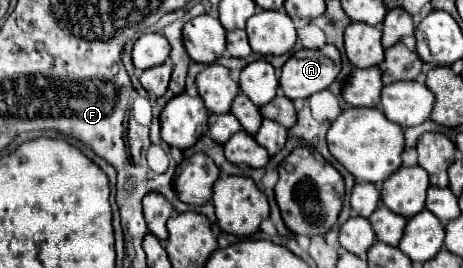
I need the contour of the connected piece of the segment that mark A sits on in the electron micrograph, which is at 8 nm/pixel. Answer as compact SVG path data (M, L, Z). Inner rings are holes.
M335 45L321 49L295 51L281 69L279 85L285 97L307 99L317 91L327 89L341 71L341 57Z

